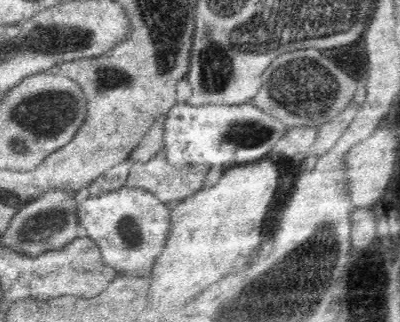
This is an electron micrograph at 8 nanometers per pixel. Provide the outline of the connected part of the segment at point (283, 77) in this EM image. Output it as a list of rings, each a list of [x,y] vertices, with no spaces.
[[[308,48],[308,50],[296,49],[282,54],[262,74],[262,81],[258,96],[251,98],[249,103],[270,113],[270,115],[274,115],[278,121],[284,123],[284,125],[288,124],[288,126],[320,126],[320,124],[326,124],[352,102],[354,92],[356,92],[356,80],[350,74],[346,74],[342,68],[338,68],[320,50],[313,50],[312,48]]]

